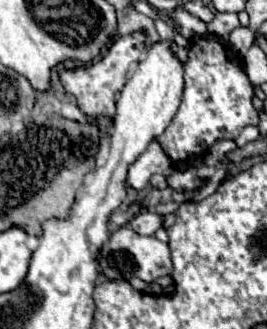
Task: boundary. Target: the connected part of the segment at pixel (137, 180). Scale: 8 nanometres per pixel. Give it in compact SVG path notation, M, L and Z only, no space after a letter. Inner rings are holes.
M152 141L150 147L146 149L146 153L142 153L142 157L138 157L138 161L130 167L128 171L128 187L134 187L136 191L144 189L148 185L148 179L154 173L160 175L170 175L174 171L174 163L170 161L170 157L162 151L158 141Z

